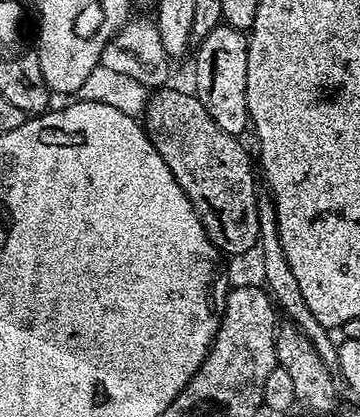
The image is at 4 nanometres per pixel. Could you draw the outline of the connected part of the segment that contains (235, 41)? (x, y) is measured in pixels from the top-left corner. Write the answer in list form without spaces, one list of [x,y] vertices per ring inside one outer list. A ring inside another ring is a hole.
[[[224,22],[215,26],[196,45],[197,69],[193,72],[195,94],[203,102],[203,110],[215,118],[216,124],[227,134],[241,138],[250,131],[247,110],[247,50],[249,38],[246,33],[227,26]]]

